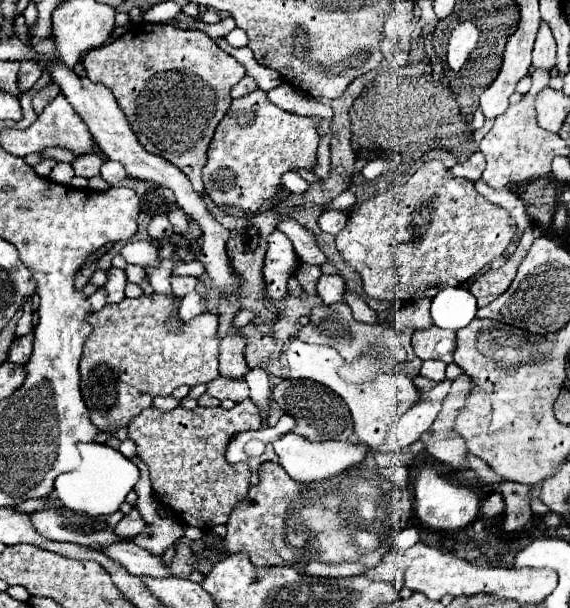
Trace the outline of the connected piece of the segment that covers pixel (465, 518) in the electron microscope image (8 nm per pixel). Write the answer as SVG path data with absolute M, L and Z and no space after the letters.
M421 466L415 480L415 514L433 530L459 530L467 526L479 512L481 500L473 488L459 486L457 482L435 472L433 466Z

